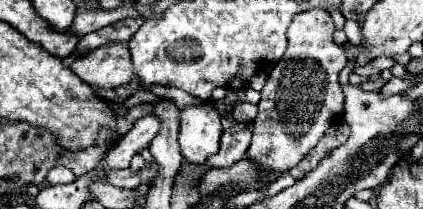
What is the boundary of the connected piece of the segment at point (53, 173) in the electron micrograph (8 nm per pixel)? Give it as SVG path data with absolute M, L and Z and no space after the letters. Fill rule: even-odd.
M62 167L50 169L50 173L48 173L46 179L48 179L50 185L60 185L60 183L72 183L72 181L76 181L76 177L72 177L72 173L68 169L62 169Z

